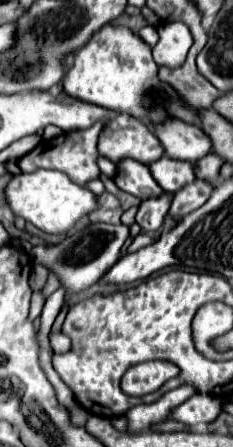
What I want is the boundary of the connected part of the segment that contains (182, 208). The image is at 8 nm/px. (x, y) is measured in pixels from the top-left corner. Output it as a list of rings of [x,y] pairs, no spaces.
[[[193,180],[193,184],[187,184],[185,188],[181,188],[173,194],[169,214],[175,218],[181,218],[181,216],[201,208],[209,200],[211,192],[213,192],[213,184],[205,184],[205,180]]]

